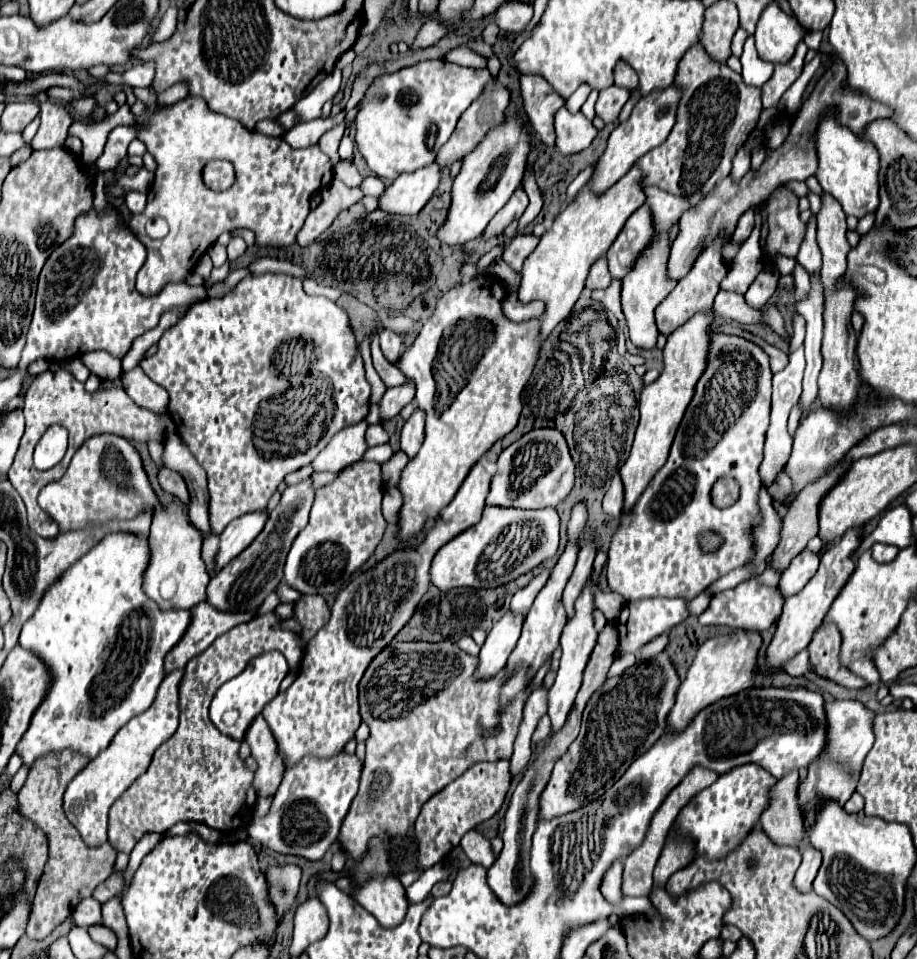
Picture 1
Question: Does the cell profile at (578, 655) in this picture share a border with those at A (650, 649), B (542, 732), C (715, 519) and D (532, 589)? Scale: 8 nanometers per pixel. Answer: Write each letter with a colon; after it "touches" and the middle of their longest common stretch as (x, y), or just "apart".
A: apart
B: touches (550, 723)
C: touches (607, 556)
D: apart

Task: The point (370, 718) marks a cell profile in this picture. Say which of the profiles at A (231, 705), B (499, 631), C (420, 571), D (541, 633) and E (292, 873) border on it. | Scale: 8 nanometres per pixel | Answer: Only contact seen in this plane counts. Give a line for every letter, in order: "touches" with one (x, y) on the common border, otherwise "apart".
A: apart
B: touches (488, 677)
C: touches (363, 676)
D: touches (505, 684)
E: apart

